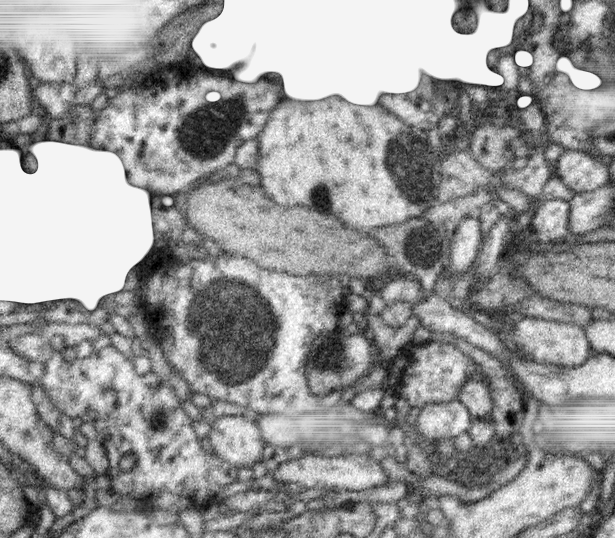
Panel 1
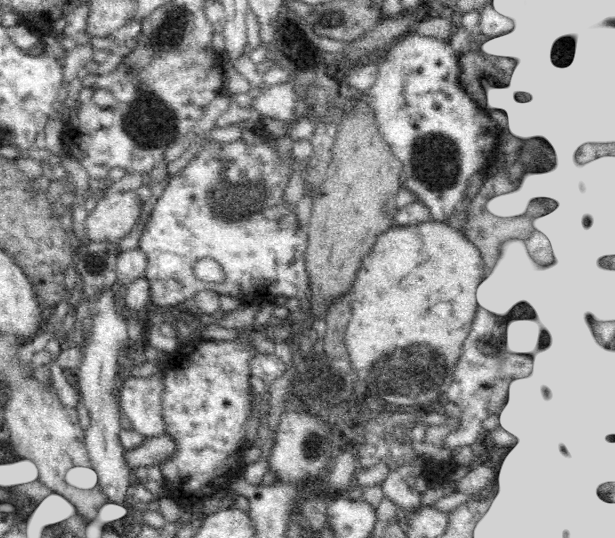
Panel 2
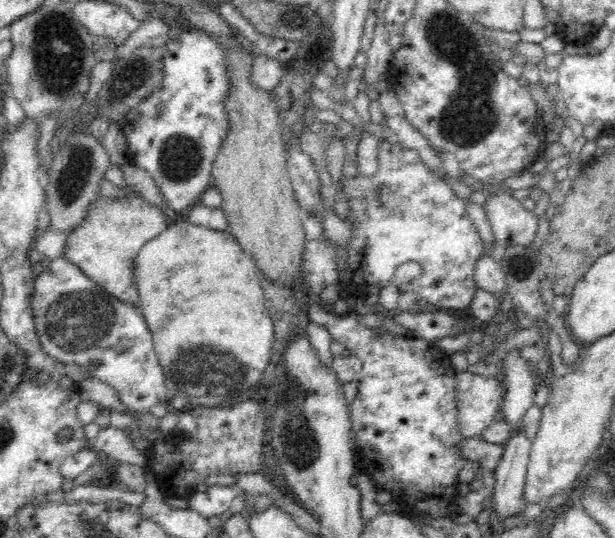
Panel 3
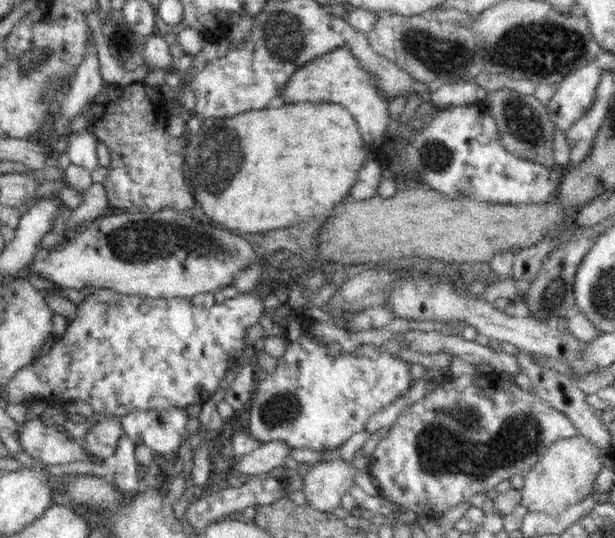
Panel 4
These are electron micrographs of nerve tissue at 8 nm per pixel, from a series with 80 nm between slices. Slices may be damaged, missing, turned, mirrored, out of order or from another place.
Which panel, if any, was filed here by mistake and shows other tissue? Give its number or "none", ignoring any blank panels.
none

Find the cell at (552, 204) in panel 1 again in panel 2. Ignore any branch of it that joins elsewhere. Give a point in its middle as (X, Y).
(353, 521)

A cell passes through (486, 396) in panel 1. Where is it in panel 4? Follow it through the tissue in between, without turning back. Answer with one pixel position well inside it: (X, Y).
(102, 439)

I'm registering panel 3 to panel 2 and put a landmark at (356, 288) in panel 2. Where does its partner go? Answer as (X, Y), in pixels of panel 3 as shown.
(258, 288)

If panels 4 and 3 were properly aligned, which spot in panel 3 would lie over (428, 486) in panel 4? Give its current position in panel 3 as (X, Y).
(509, 125)

